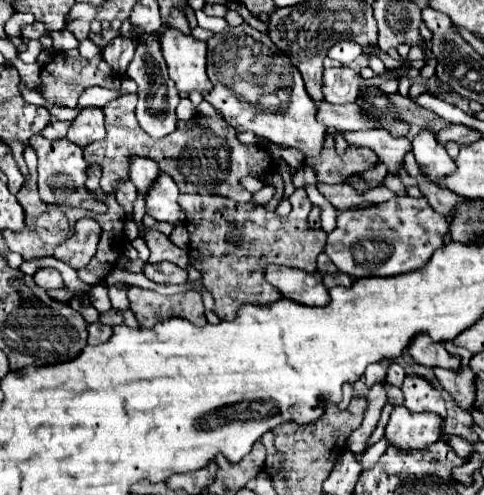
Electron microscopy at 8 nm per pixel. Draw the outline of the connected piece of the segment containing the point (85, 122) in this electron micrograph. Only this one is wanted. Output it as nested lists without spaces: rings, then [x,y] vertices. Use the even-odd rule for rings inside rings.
[[[96,106],[82,108],[68,130],[68,140],[76,140],[76,144],[80,144],[82,148],[94,140],[102,140],[104,136],[104,112]]]

